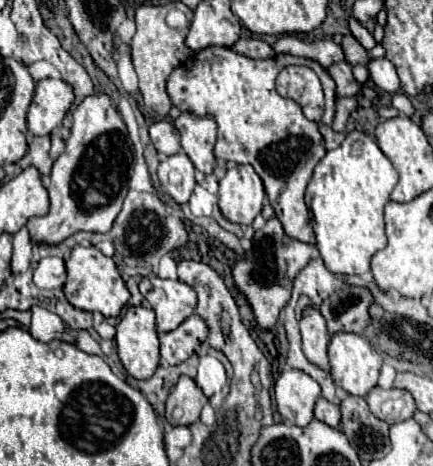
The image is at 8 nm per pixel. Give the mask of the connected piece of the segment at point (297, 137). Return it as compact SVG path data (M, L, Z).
M211 46L195 52L171 74L167 82L167 92L175 106L181 110L191 110L199 116L211 114L215 118L219 126L215 144L217 160L251 164L261 176L265 192L271 200L277 192L281 192L291 172L303 166L315 150L325 150L317 124L303 116L297 102L281 98L275 90L277 74L289 64L307 64L321 78L325 92L325 114L321 122L331 126L335 118L335 82L315 60L289 54L279 54L269 60L253 60L235 54L231 48Z

